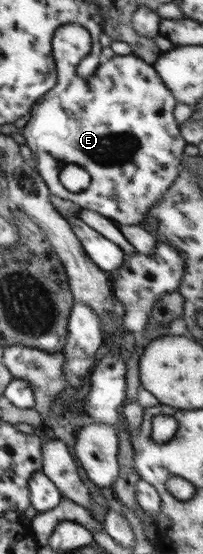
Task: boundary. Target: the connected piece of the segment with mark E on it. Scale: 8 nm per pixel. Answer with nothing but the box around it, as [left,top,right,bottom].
[21,23,187,226]

